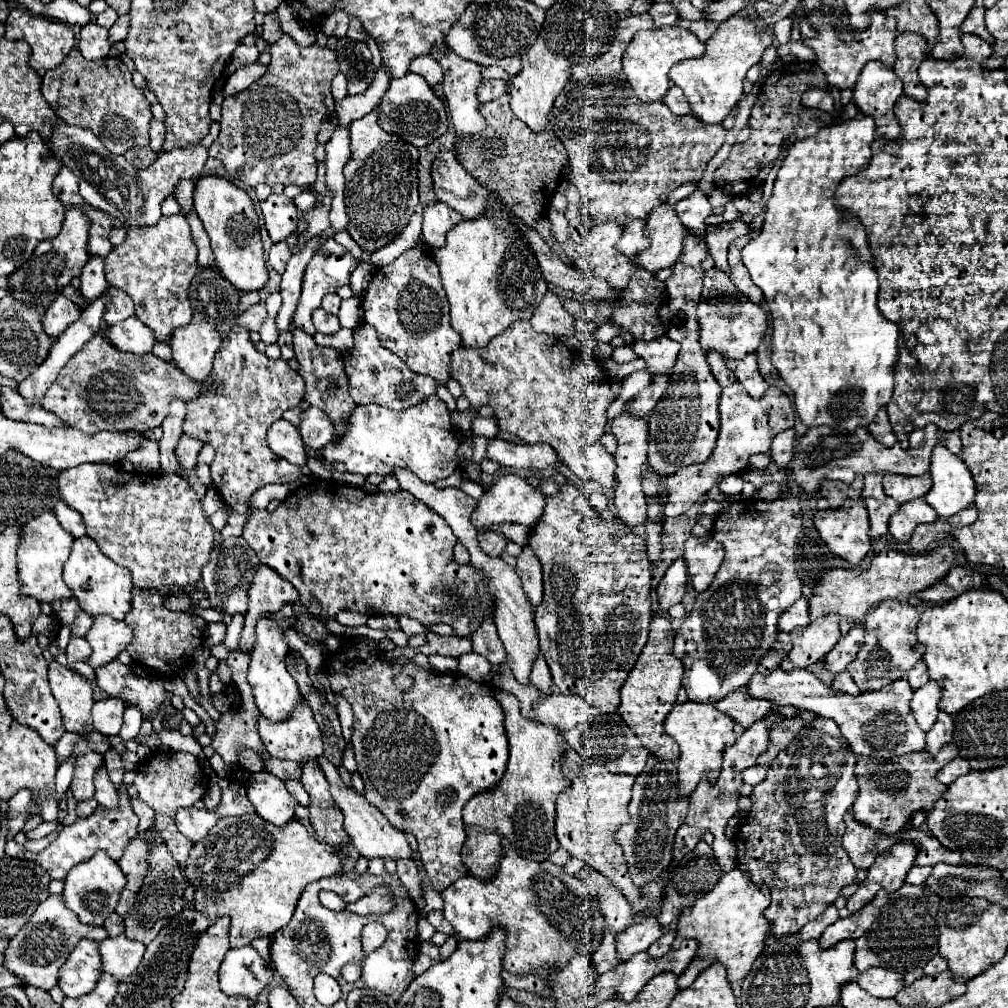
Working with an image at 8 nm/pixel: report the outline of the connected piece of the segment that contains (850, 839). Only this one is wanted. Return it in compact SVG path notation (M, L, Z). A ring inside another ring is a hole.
M846 812L844 822L846 834L842 838L842 846L857 869L870 868L876 858L894 842L894 839L880 831L856 822L850 812Z

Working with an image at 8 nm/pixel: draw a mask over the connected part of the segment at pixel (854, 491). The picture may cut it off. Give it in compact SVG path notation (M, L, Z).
M856 476L856 480L852 484L844 484L844 482L832 482L832 480L826 480L822 482L822 488L820 488L820 496L826 498L830 502L830 508L840 508L844 500L848 498L854 498L858 500L860 498L860 492L862 492L862 476Z

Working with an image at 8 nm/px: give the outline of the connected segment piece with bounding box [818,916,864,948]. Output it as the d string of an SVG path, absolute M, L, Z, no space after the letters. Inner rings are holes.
M848 916L848 918L836 920L830 928L826 928L824 934L820 936L818 944L820 944L822 948L830 948L830 946L834 946L834 944L838 944L838 942L842 942L842 940L848 940L848 938L856 940L856 938L860 938L860 936L864 936L864 932L858 928L858 924L854 922L854 918Z

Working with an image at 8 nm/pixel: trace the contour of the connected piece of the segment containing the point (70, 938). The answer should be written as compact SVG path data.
M48 896L42 904L38 904L26 926L22 926L22 930L14 938L10 938L8 948L4 950L4 968L18 976L24 986L50 990L52 986L56 986L58 970L66 962L70 950L74 950L78 940L90 938L102 942L106 936L108 934L102 926L86 926L78 922L76 914L64 906L62 896Z

